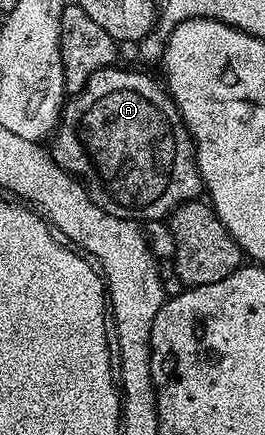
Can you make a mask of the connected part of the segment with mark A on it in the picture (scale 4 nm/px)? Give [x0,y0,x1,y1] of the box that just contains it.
[48,67,202,223]

